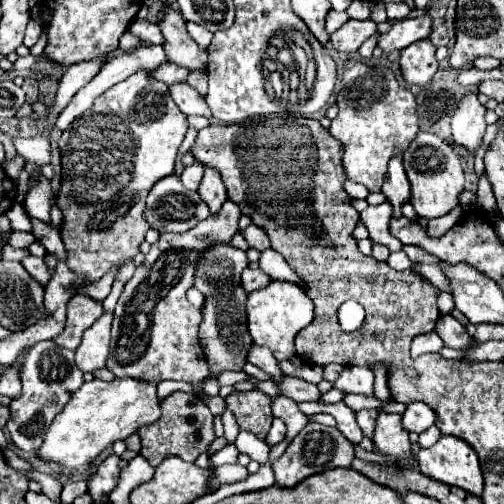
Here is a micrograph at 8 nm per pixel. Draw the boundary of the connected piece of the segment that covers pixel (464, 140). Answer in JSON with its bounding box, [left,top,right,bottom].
[452,94,486,152]

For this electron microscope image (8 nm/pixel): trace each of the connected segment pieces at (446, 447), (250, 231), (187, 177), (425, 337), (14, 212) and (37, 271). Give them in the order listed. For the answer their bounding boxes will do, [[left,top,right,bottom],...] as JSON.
[[416,436,484,496],[242,224,270,252],[180,164,204,190],[412,332,444,356],[6,202,32,232],[22,256,50,286]]

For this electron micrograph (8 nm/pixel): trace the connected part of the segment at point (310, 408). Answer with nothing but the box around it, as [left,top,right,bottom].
[300,401,362,443]

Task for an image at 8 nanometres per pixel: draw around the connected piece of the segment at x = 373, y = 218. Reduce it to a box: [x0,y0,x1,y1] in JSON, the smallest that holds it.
[360,200,402,252]

